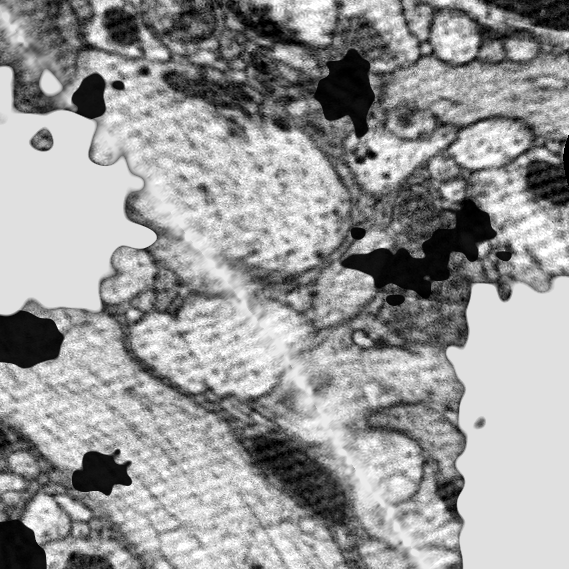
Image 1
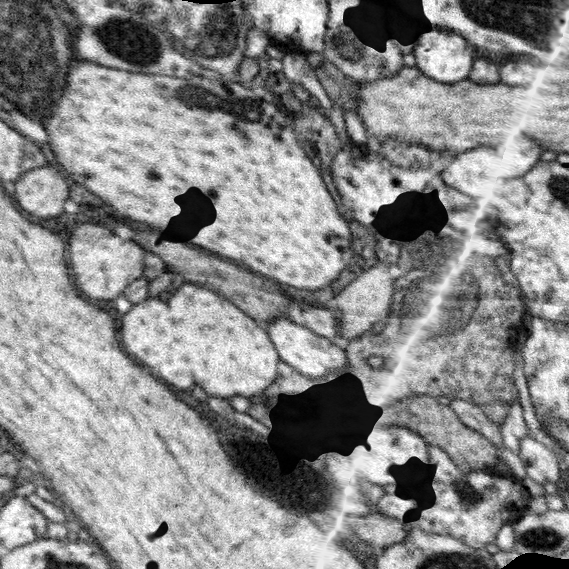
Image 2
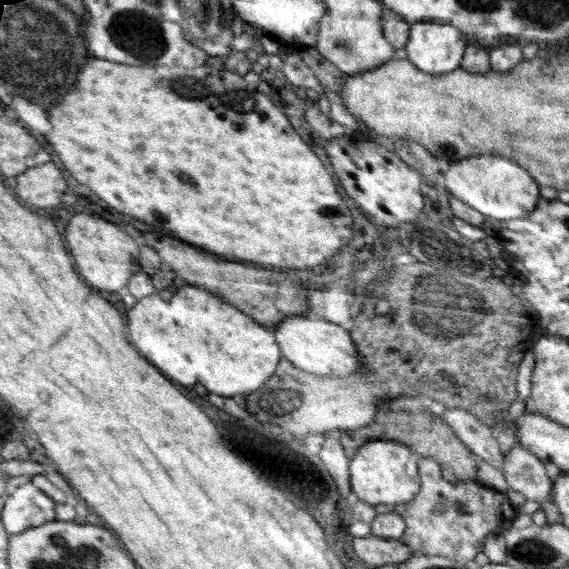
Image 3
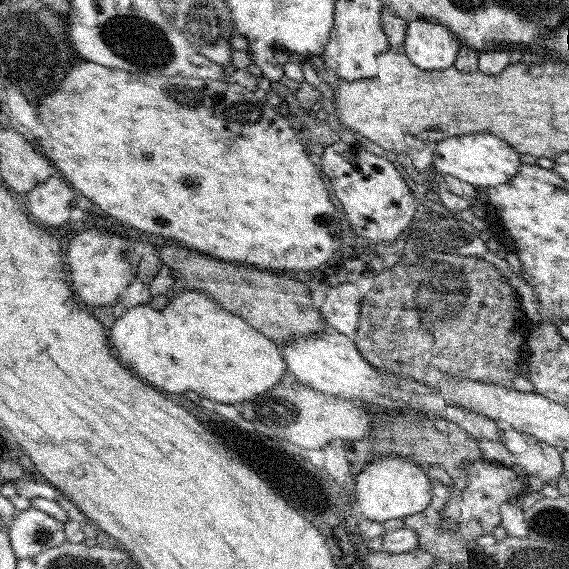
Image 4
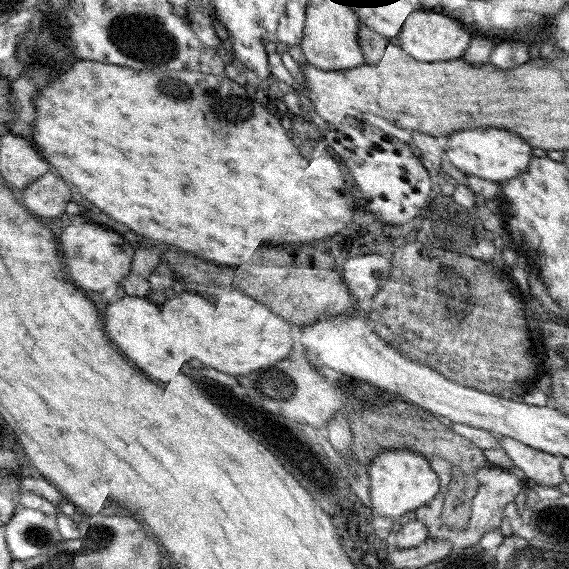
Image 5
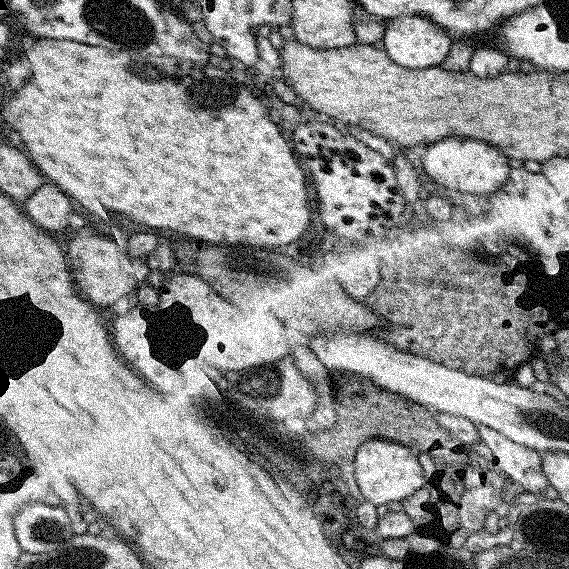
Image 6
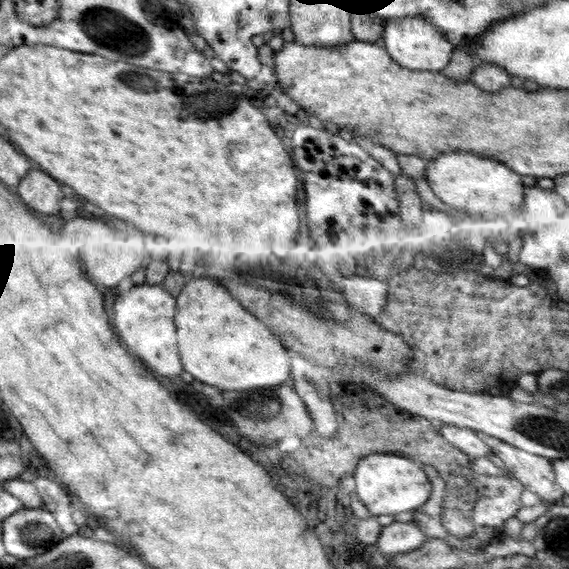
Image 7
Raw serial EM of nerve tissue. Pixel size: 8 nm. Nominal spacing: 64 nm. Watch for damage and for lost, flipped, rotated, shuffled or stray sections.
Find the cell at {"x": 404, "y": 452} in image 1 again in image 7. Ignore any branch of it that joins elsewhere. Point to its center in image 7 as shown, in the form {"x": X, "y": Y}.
{"x": 390, "y": 485}

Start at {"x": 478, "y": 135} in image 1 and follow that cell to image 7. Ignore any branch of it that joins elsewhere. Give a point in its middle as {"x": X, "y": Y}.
{"x": 474, "y": 183}

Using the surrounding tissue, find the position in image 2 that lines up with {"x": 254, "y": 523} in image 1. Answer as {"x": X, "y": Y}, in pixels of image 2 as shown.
{"x": 237, "y": 539}

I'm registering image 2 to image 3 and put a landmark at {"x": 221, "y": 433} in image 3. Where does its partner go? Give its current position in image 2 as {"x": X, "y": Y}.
{"x": 214, "y": 438}

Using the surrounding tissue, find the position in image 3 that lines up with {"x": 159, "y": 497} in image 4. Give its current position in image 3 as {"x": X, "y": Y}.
{"x": 149, "y": 482}

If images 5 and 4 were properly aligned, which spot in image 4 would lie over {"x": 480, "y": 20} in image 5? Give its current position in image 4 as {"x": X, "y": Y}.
{"x": 466, "y": 30}

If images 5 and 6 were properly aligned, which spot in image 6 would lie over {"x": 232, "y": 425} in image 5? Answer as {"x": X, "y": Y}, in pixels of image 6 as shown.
{"x": 233, "y": 449}

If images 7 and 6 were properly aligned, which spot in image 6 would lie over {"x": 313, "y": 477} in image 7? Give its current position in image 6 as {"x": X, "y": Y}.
{"x": 308, "y": 462}

